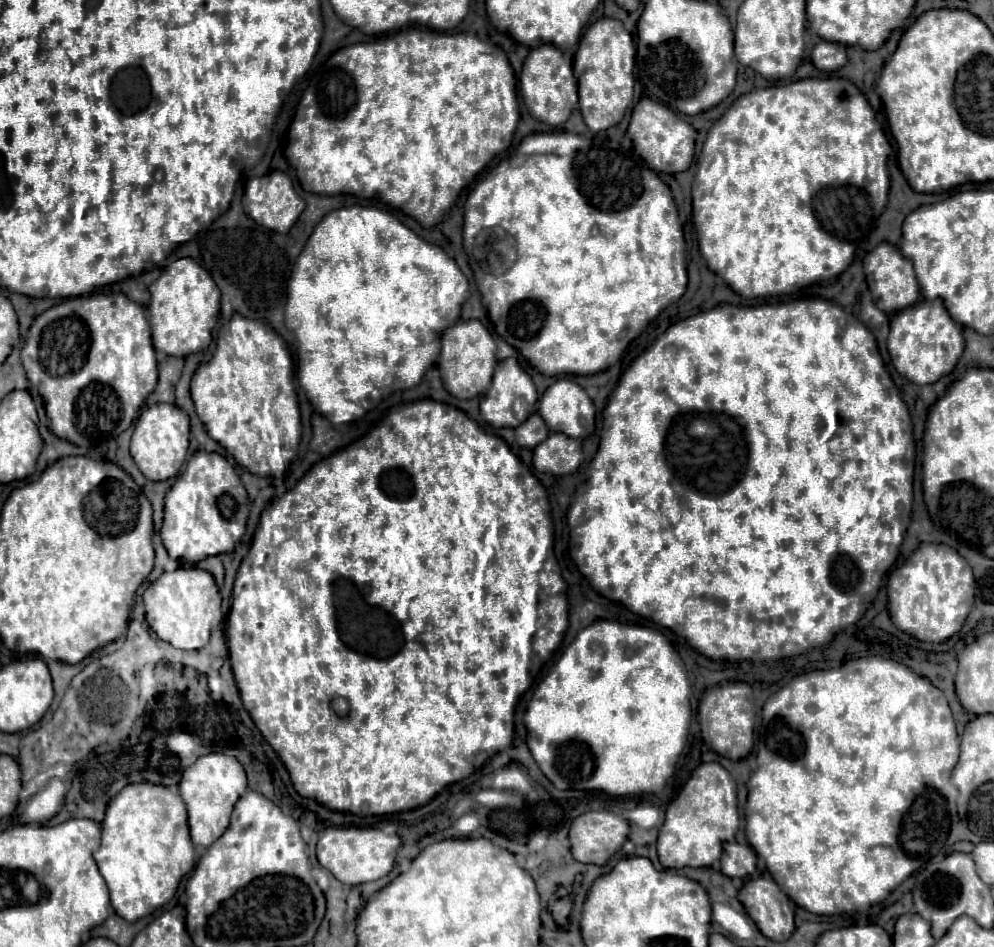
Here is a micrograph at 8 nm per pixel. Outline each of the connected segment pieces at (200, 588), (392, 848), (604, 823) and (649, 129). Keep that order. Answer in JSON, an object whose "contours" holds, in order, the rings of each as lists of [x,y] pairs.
{"contours":[[[[196,567],[176,569],[172,573],[162,573],[142,595],[146,607],[146,623],[150,629],[166,643],[176,649],[202,649],[210,639],[212,625],[222,619],[220,593],[214,577]]],[[[393,822],[385,823],[383,829],[380,829],[358,829],[358,827],[324,829],[322,837],[316,845],[316,855],[318,855],[320,865],[346,885],[360,885],[360,883],[376,881],[376,879],[388,875],[394,867],[396,851],[400,847],[400,837]]],[[[588,811],[572,821],[572,857],[580,863],[606,865],[628,839],[630,825],[612,811]]],[[[640,99],[632,111],[628,135],[634,143],[634,149],[642,159],[648,163],[648,167],[656,173],[680,173],[686,171],[694,157],[694,139],[696,131],[694,127],[678,117],[672,109],[664,107],[662,103],[656,103],[652,99]]]]}

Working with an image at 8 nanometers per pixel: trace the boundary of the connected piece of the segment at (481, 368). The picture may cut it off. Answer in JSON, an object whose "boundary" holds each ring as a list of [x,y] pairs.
{"boundary":[[[472,319],[472,321],[458,321],[456,325],[448,327],[442,335],[442,351],[438,361],[438,371],[442,375],[444,389],[454,395],[456,399],[474,399],[490,387],[492,375],[496,367],[496,343],[488,329]]]}

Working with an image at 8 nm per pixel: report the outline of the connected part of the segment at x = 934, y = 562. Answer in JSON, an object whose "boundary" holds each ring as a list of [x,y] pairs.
{"boundary":[[[922,543],[902,567],[890,573],[886,589],[888,589],[888,612],[892,623],[900,631],[906,631],[908,635],[916,637],[918,641],[930,641],[930,643],[942,643],[950,639],[954,633],[958,633],[974,603],[972,569],[968,561],[958,555],[958,551],[954,551],[944,543]]]}

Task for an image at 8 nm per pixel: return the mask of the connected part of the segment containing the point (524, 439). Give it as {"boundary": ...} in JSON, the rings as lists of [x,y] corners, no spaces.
{"boundary":[[[538,413],[530,415],[522,427],[516,429],[516,443],[526,449],[534,449],[538,443],[542,443],[548,437],[548,427],[542,423],[542,417]]]}

